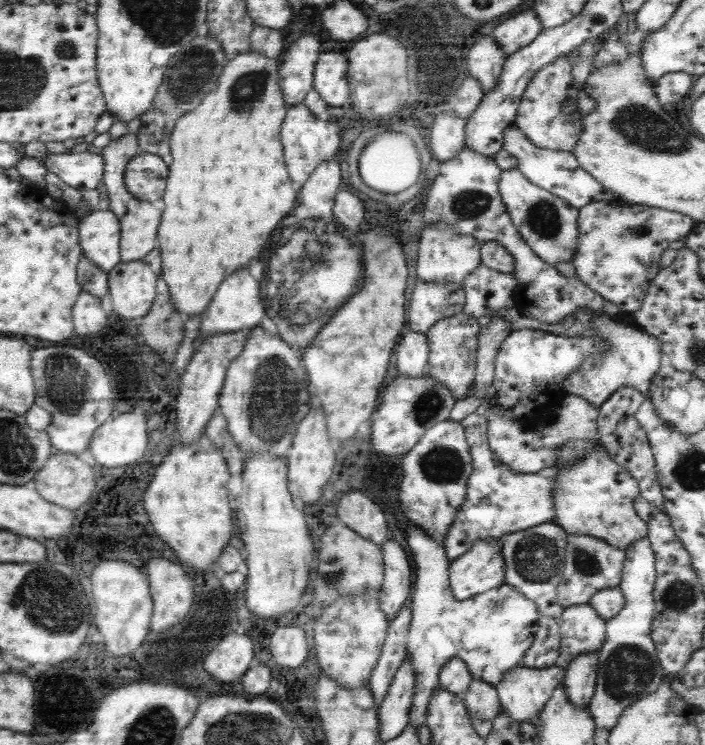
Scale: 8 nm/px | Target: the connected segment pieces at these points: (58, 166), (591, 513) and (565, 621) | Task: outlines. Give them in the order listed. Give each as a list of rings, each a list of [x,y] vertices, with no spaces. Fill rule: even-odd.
[[[84,151],[81,153],[48,153],[44,156],[46,170],[54,172],[70,186],[84,192],[96,189],[104,174],[102,153]]]
[[[568,439],[560,445],[556,453],[556,479],[551,488],[552,502],[556,524],[561,526],[566,534],[580,533],[606,540],[610,545],[620,549],[628,549],[634,541],[648,536],[647,522],[642,520],[634,510],[634,500],[640,497],[638,481],[628,473],[622,465],[615,463],[606,453],[604,445],[597,439]]]
[[[589,603],[564,607],[559,621],[560,650],[556,666],[566,669],[574,657],[602,647],[606,621]]]

